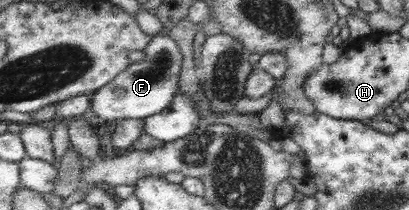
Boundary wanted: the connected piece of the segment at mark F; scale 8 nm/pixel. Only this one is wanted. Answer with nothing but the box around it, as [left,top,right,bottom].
[90,32,182,121]

